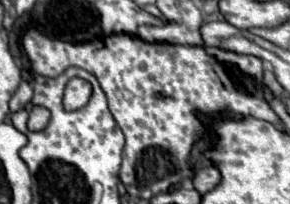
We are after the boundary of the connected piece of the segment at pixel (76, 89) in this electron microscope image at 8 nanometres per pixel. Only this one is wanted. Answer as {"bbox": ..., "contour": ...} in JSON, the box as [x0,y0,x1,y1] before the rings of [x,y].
{"bbox":[63,78,91,110],"contour":[[[73,78],[73,80],[69,80],[69,84],[65,88],[63,108],[65,110],[77,110],[77,108],[87,104],[89,96],[91,96],[91,84],[81,80],[81,78]]]}

